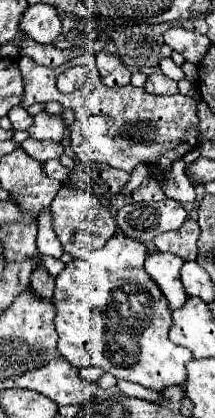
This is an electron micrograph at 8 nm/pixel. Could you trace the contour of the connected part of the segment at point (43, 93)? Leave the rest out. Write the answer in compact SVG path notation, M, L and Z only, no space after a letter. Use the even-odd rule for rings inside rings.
M82 53L72 59L72 63L64 63L62 67L44 67L28 57L20 57L18 65L26 83L22 107L58 101L62 107L74 111L74 123L70 125L70 143L78 159L86 165L106 163L110 167L118 167L130 173L138 163L148 163L150 179L160 181L160 177L170 171L174 161L182 159L190 149L198 145L198 101L194 97L186 97L180 93L170 97L158 97L132 85L106 87L98 79L92 53ZM74 65L86 65L90 73L82 89L64 95L56 89L56 77Z

